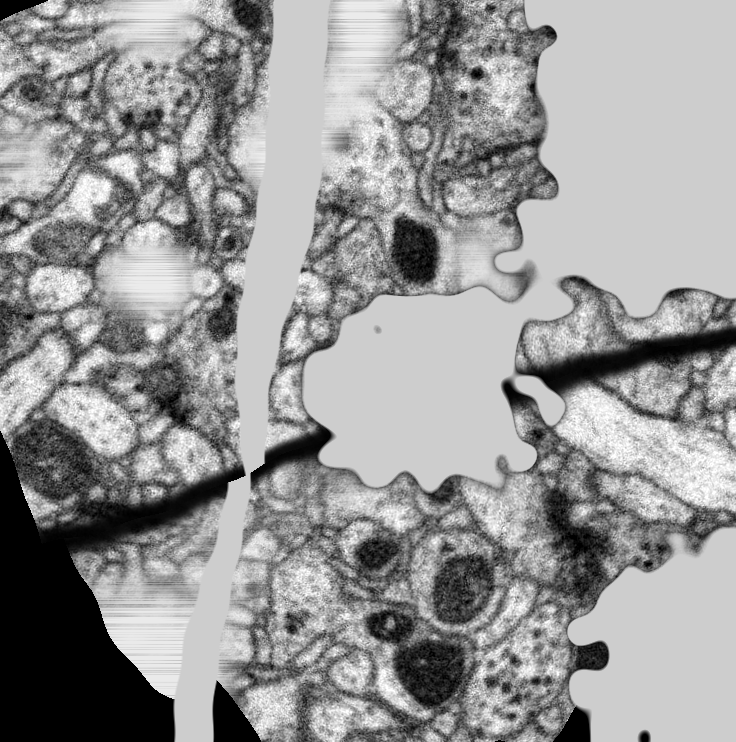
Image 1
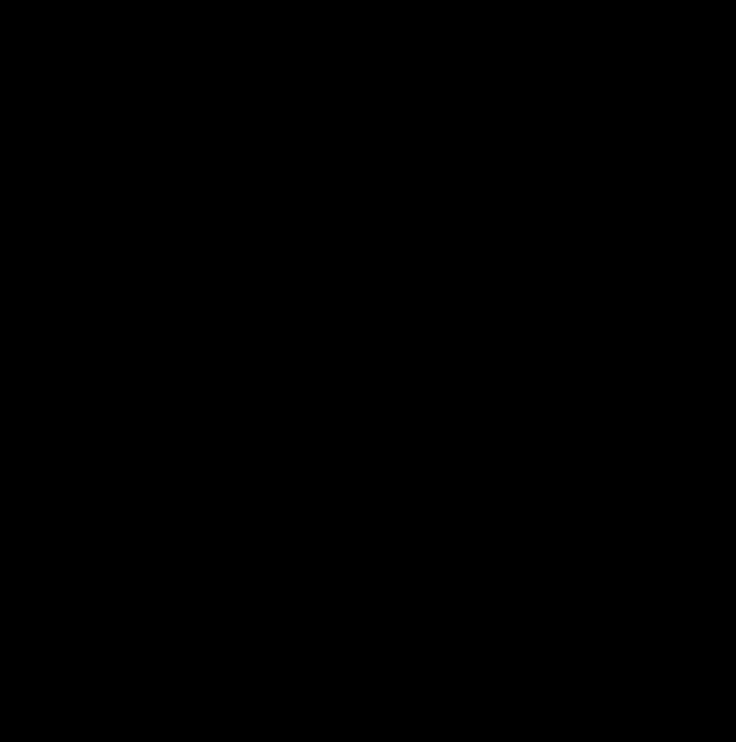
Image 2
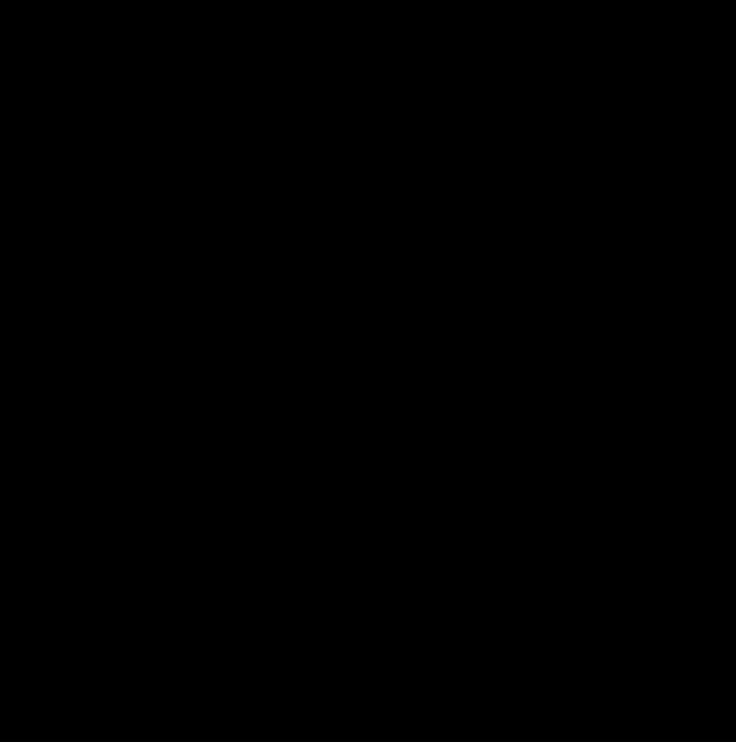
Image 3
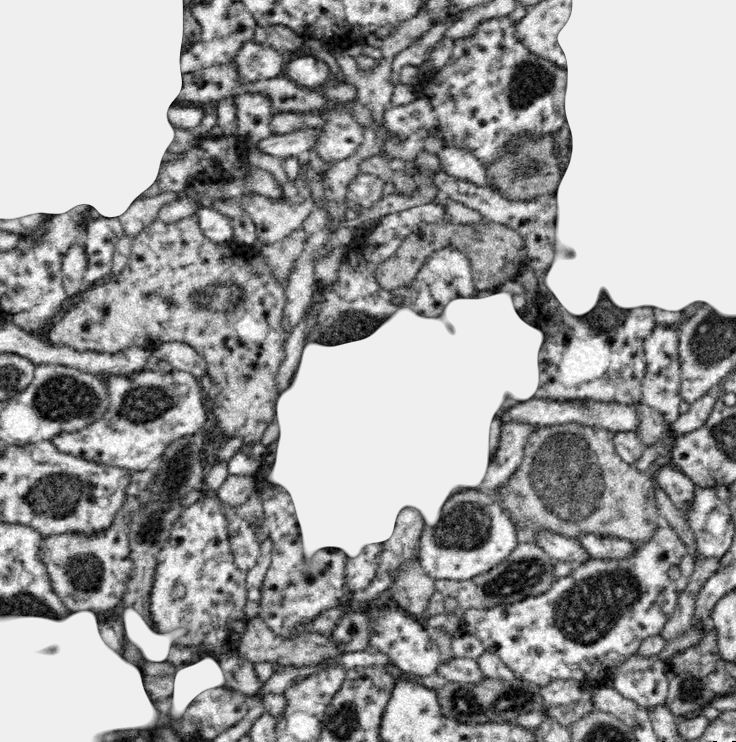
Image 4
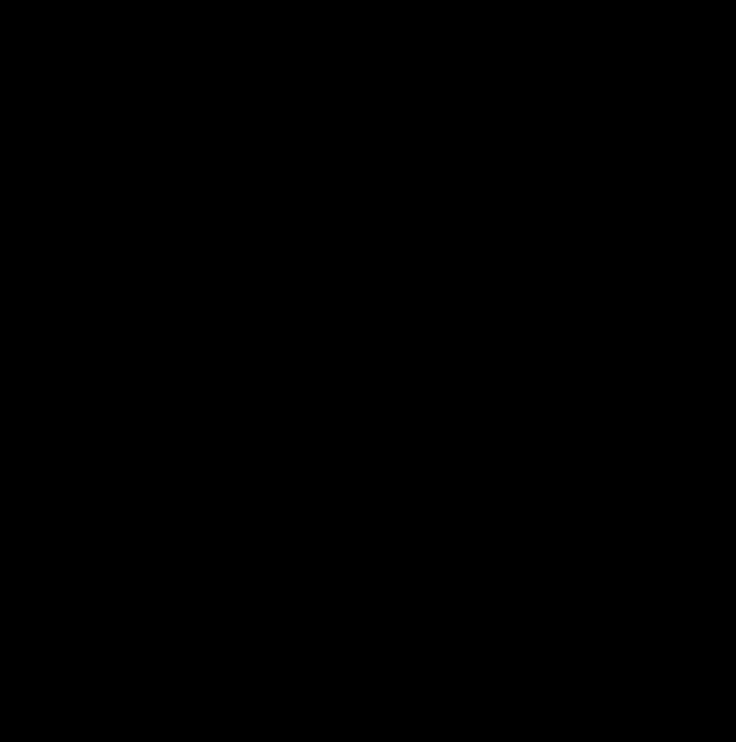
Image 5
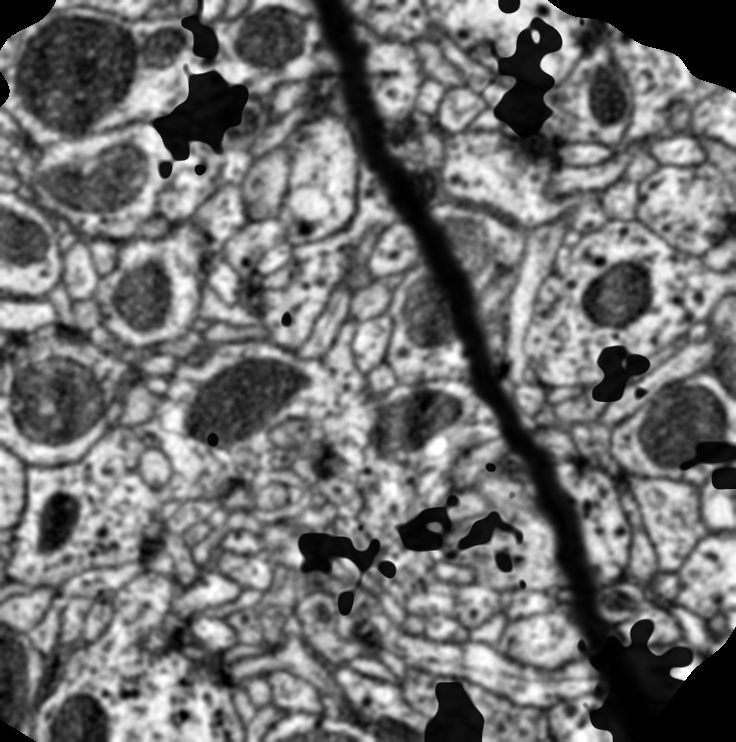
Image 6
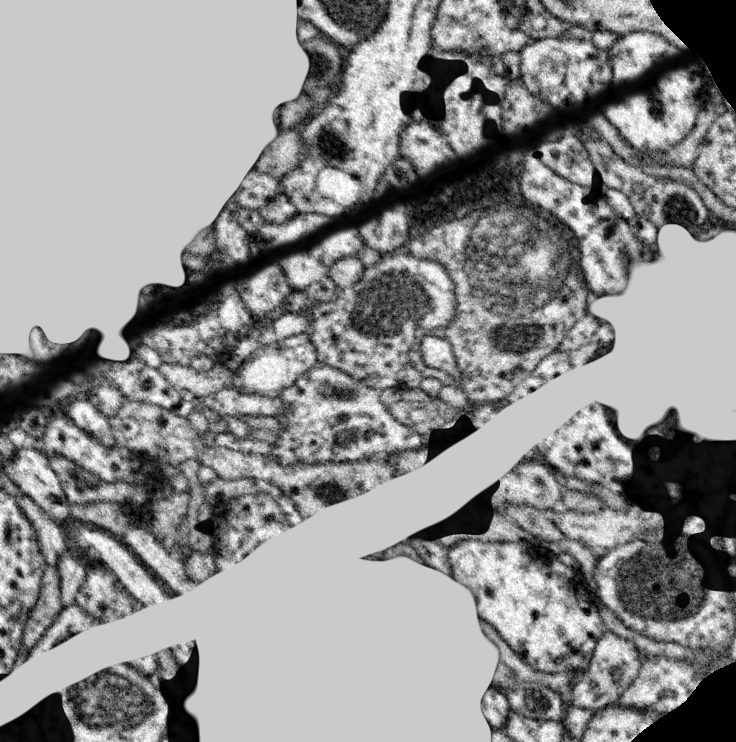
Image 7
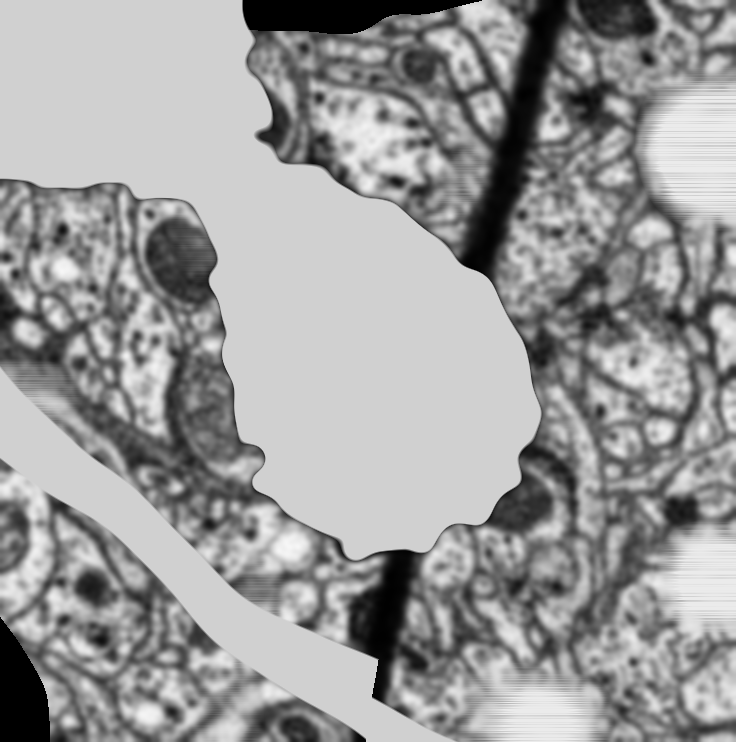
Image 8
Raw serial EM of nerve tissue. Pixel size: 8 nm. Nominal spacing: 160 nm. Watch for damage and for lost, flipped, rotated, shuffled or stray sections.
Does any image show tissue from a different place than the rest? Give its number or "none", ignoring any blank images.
1

